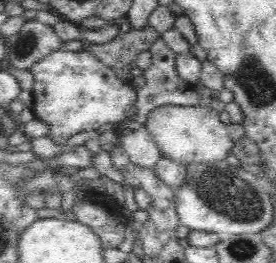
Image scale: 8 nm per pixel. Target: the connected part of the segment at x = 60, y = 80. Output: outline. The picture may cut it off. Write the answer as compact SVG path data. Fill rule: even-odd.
M86 47L80 51L56 50L33 64L33 116L49 124L47 137L64 145L81 131L134 120L137 91L128 78L102 63Z

